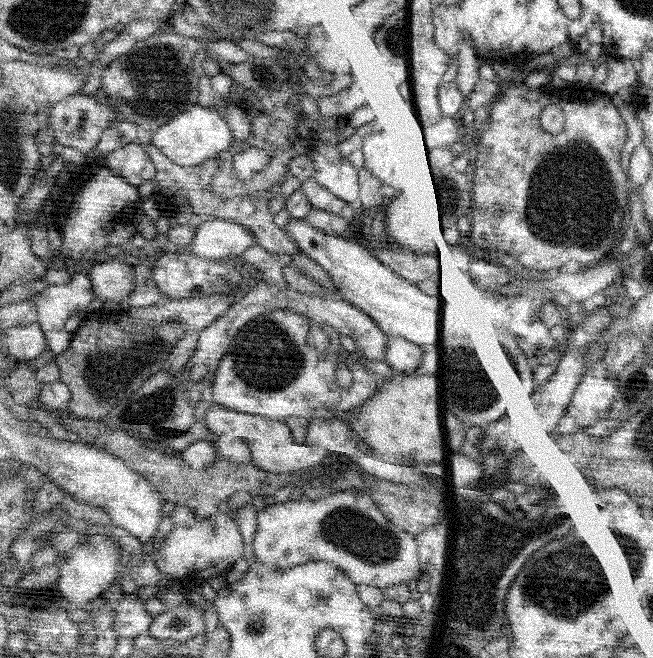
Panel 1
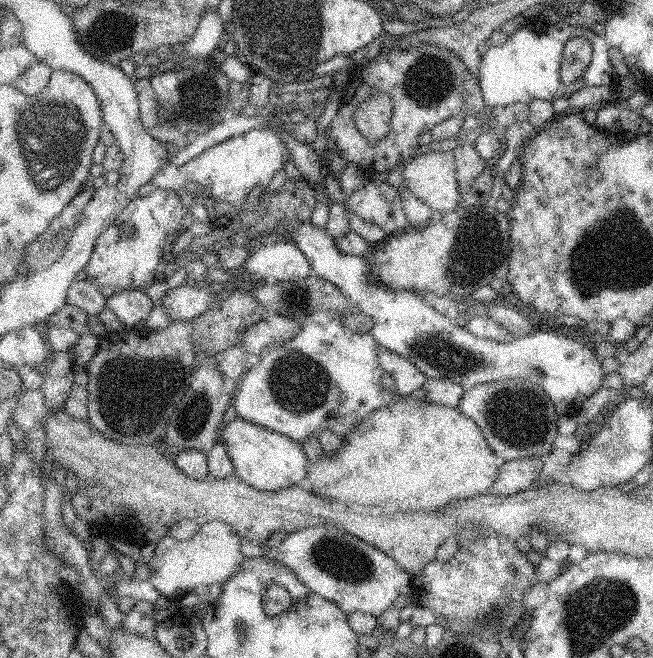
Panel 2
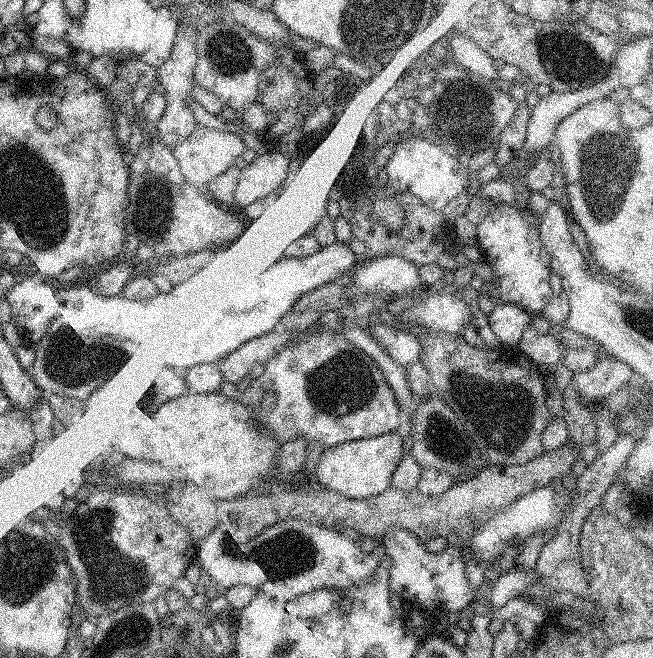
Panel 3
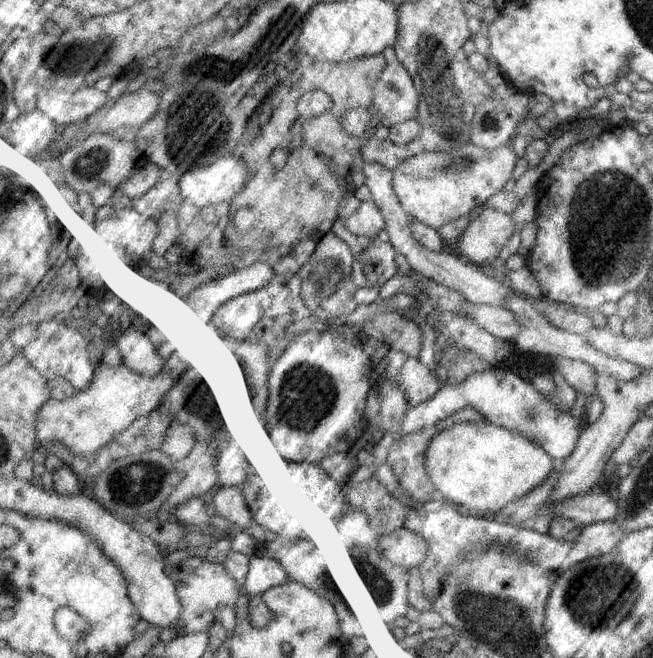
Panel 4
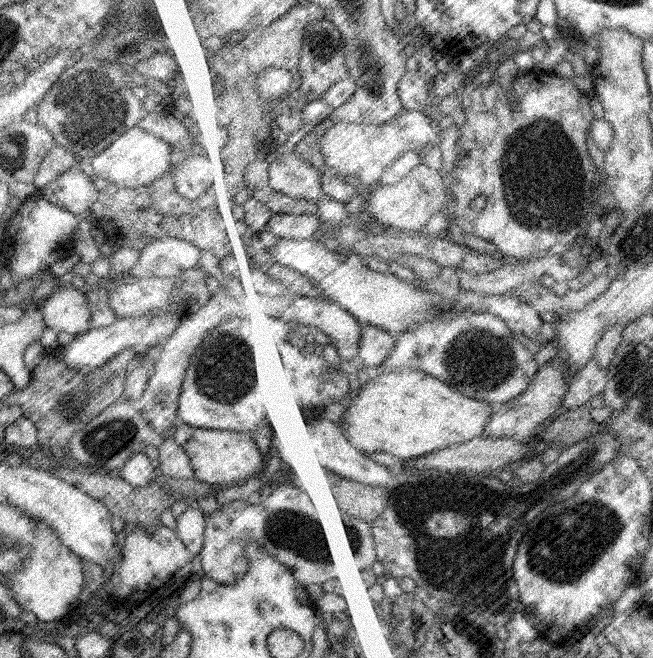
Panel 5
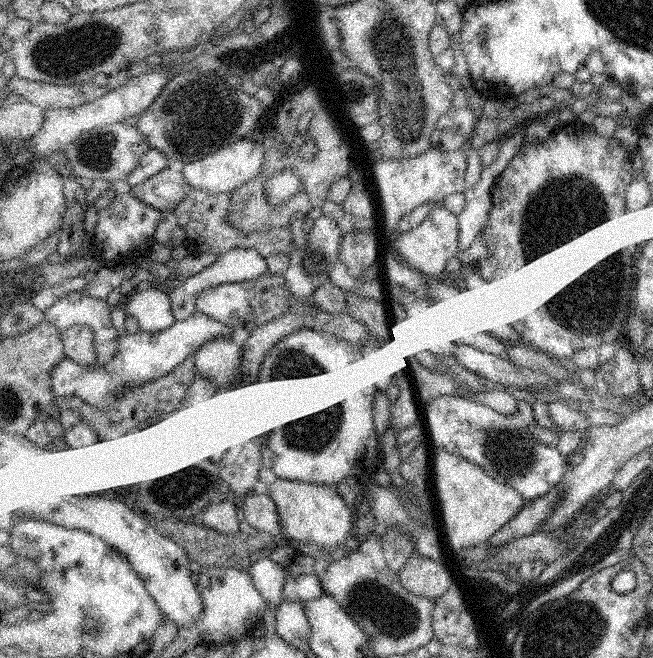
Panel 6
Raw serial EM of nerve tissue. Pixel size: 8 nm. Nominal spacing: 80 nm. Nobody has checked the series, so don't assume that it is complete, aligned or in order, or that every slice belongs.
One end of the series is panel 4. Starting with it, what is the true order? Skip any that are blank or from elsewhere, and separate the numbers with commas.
4, 6, 5, 1, 3, 2

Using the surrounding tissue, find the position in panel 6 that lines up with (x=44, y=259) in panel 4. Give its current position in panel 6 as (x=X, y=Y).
(x=56, y=230)

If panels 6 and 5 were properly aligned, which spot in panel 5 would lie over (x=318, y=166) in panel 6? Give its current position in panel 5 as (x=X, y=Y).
(x=232, y=153)

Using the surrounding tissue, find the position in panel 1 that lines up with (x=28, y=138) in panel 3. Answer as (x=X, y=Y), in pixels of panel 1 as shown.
(x=569, y=141)

